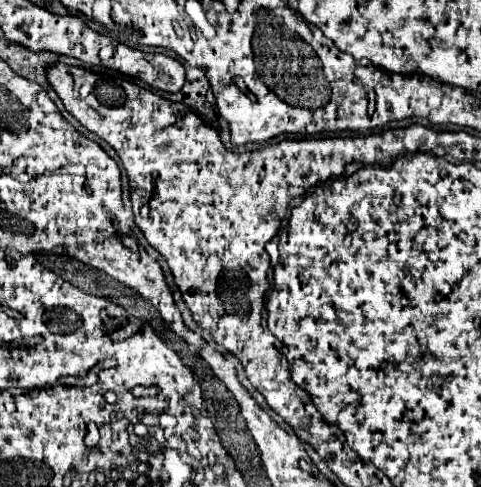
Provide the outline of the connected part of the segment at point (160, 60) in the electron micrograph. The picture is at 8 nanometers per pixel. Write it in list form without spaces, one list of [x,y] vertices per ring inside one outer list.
[[[142,52],[142,80],[158,90],[180,92],[186,80],[184,66],[166,54]]]

